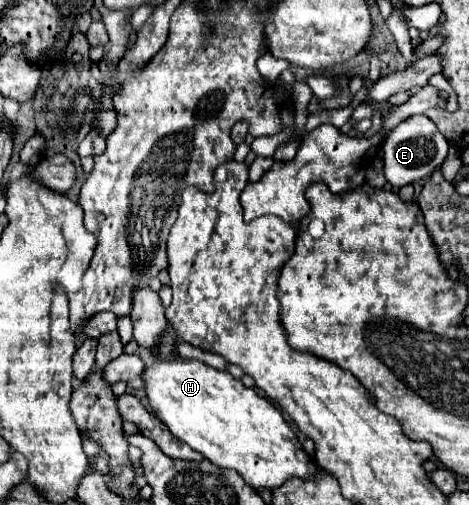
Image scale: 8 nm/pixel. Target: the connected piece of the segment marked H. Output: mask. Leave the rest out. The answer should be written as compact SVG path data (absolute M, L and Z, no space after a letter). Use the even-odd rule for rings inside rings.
M156 359L150 367L144 371L144 383L146 383L146 395L150 401L150 407L154 415L168 425L170 433L178 437L180 441L188 443L194 451L202 453L210 463L218 467L228 467L238 471L250 487L258 489L276 489L282 483L286 483L292 477L298 479L312 479L312 475L318 473L318 461L312 453L308 453L298 437L294 435L290 423L284 419L282 411L266 397L260 397L254 389L246 389L240 379L234 379L226 371L216 371L204 363L198 361L186 361L186 359L170 359L162 361Z

